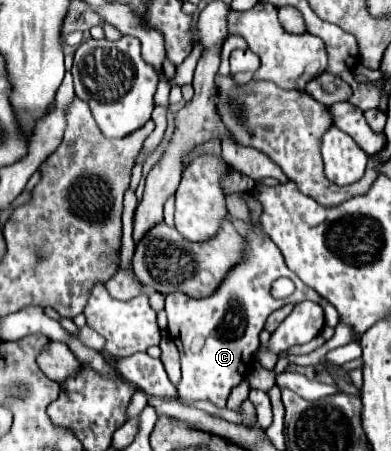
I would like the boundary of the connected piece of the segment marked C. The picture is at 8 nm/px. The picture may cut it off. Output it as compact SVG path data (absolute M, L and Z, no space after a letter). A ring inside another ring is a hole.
M241 193L241 197L245 199L251 213L249 231L243 237L245 257L235 267L229 269L221 285L209 297L193 299L181 291L167 295L165 303L165 313L169 319L167 331L179 349L181 371L183 371L183 379L177 385L177 393L187 403L211 401L217 407L225 407L231 389L237 387L241 379L247 375L251 357L259 347L259 333L263 331L267 317L279 307L309 299L323 307L325 323L329 327L335 327L339 323L337 309L315 289L305 285L293 271L289 271L279 247L261 231L259 225L261 203L253 197L253 193ZM279 277L289 277L295 283L295 293L281 301L273 301L269 291L271 283Z

